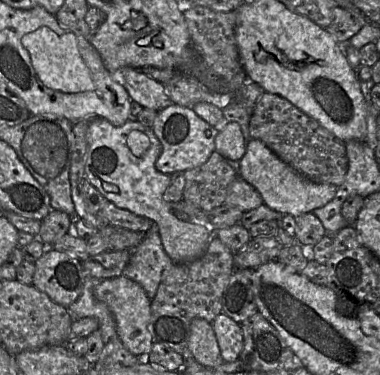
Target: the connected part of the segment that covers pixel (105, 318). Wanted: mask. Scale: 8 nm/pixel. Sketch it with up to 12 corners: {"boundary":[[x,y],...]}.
{"boundary":[[88,279],[79,297],[77,317],[95,318],[106,337],[116,337],[114,317],[108,306],[93,295]]}

